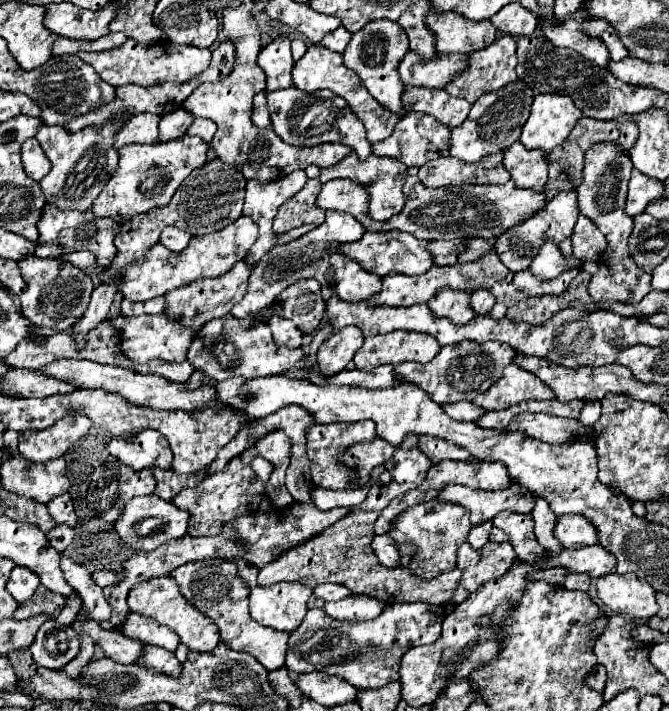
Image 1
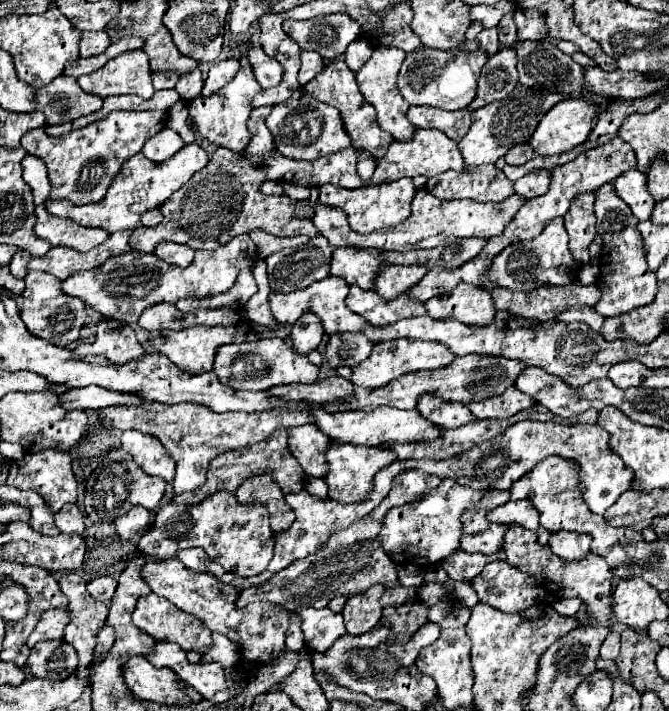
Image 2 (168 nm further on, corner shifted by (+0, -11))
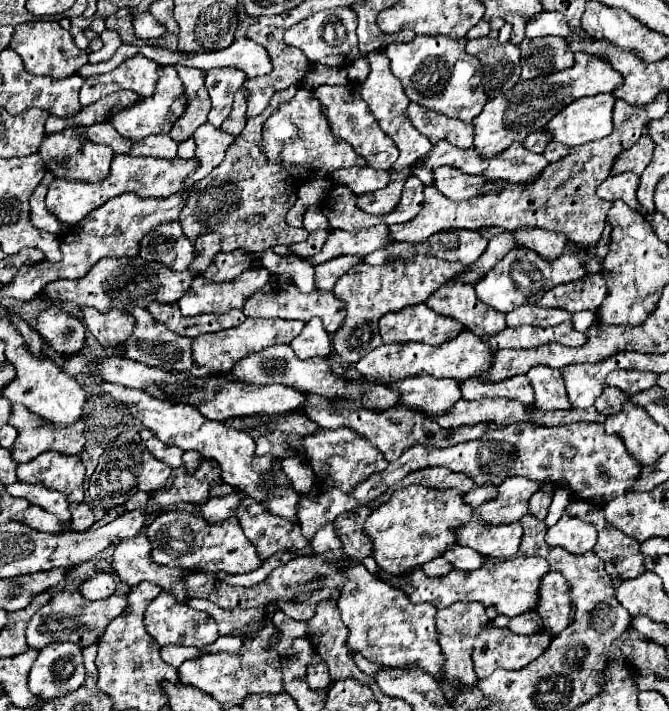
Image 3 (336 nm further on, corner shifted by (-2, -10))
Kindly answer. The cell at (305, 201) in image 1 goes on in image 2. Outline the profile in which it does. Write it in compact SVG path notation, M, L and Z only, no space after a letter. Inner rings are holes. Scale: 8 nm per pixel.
M272 107L252 109L248 119L250 145L246 147L246 153L234 153L230 149L218 147L212 153L206 167L194 173L186 185L182 185L162 203L164 221L158 227L134 231L134 239L130 239L132 249L144 249L144 253L152 253L156 245L154 233L160 233L160 241L176 239L180 245L208 251L228 243L236 235L252 233L256 229L268 231L278 237L296 237L296 235L314 237L318 233L314 223L310 219L296 219L292 215L294 201L282 195L264 195L260 191L262 183L267 180L262 161L270 157L274 151L272 135L264 125L270 111Z

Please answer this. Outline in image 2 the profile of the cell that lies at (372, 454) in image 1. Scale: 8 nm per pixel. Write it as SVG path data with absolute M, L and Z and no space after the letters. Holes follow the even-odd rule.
M332 441L330 447L326 449L326 463L328 471L324 475L324 481L328 485L328 497L338 501L338 503L352 503L354 499L346 499L346 491L350 491L354 497L366 497L372 487L374 475L396 461L394 451L386 451L380 447L366 447L366 445L352 445L352 443L338 443Z

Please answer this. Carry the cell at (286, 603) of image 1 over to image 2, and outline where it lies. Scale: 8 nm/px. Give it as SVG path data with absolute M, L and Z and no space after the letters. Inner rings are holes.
M290 613L290 629L286 631L286 649L300 651L302 647L304 647L304 639L302 639L298 615L296 613Z

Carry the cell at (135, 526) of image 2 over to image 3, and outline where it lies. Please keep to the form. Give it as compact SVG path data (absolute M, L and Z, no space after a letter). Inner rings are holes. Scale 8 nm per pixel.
M138 492L136 496L128 498L124 504L116 506L116 508L114 508L114 514L116 514L116 516L122 516L122 514L126 514L126 512L144 510L144 508L148 508L148 494L144 494L144 492Z

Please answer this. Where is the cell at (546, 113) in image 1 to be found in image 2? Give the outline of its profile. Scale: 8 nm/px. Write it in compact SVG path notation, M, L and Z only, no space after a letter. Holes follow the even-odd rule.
M564 99L562 103L556 103L546 117L542 119L542 123L538 125L538 129L534 131L530 145L538 155L560 155L562 151L570 151L578 145L582 145L590 131L594 129L594 123L598 119L598 105L590 103L590 101L582 101L582 99Z

